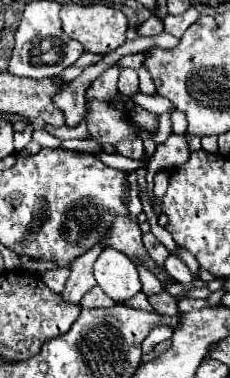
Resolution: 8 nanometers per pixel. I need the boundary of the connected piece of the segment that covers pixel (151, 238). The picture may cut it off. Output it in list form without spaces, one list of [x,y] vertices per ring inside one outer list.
[[[145,233],[145,235],[143,235],[143,245],[145,245],[145,249],[147,249],[149,257],[155,261],[155,265],[157,265],[157,267],[161,267],[161,269],[165,269],[165,267],[163,267],[163,263],[165,263],[165,259],[169,257],[167,247],[165,247],[163,243],[159,243],[159,241],[155,239],[155,235],[153,235],[153,233]]]

